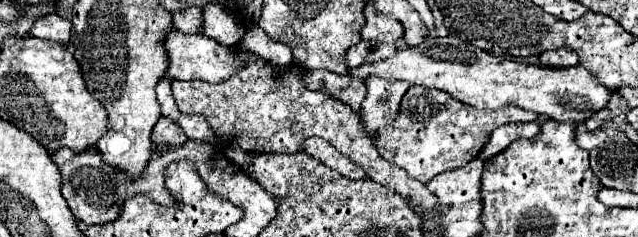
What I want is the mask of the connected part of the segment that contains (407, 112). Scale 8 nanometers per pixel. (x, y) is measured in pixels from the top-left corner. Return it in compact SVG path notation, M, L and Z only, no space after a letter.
M413 85L403 95L399 113L395 115L391 127L377 135L375 147L383 159L403 167L409 177L427 183L435 175L475 159L493 129L507 123L531 121L539 121L539 115L533 111L521 111L519 107L505 107L501 111L477 111L475 107L453 99L445 91Z

